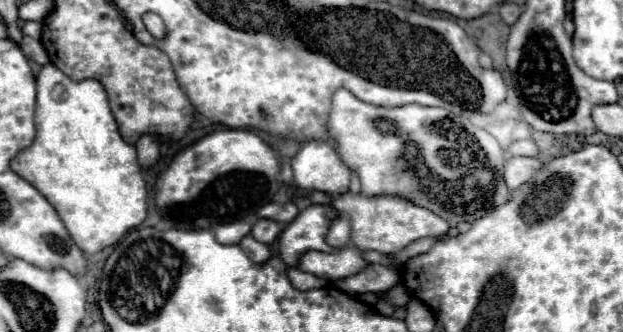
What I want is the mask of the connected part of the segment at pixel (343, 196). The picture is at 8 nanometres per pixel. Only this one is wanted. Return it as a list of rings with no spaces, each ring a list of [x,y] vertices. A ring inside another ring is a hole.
[[[353,192],[329,194],[329,206],[351,218],[351,242],[361,250],[375,250],[381,254],[397,254],[419,238],[437,238],[449,230],[449,224],[427,208],[409,202],[403,196],[363,196]]]

